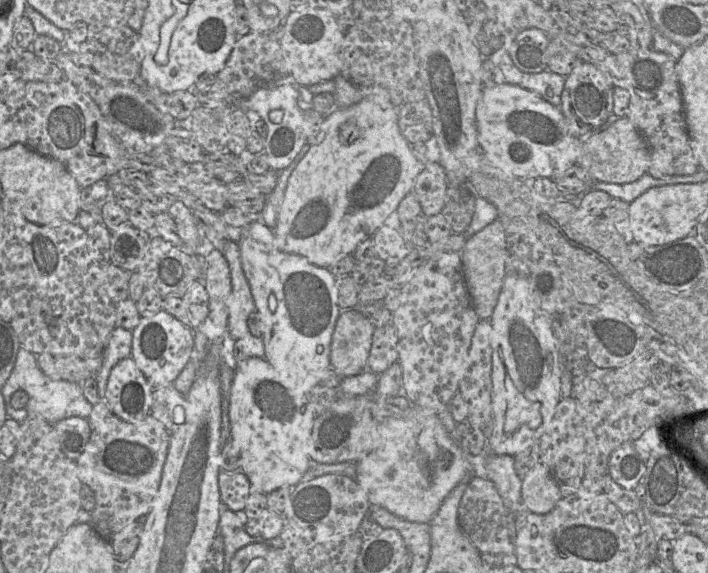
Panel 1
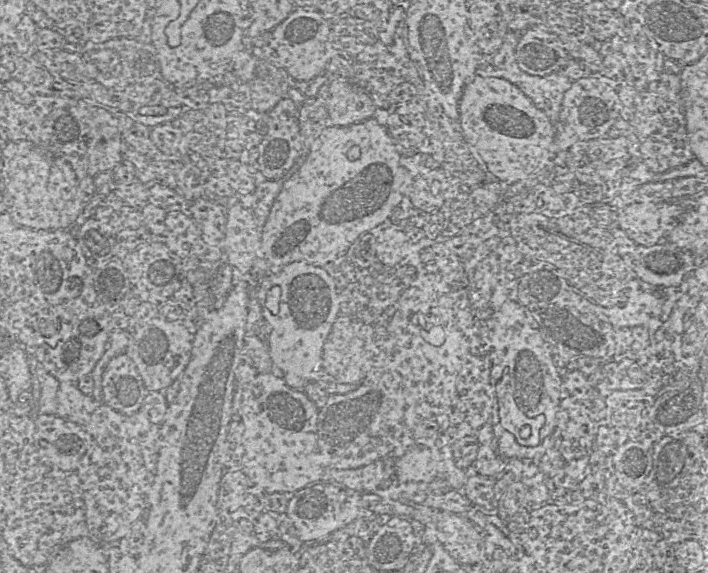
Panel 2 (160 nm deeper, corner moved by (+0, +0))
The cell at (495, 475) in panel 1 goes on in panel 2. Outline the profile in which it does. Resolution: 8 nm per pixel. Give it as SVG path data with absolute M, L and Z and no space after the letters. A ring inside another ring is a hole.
M488 422L474 432L478 439L479 450L477 458L467 469L469 475L493 476L501 472L508 461L495 449L495 434Z

